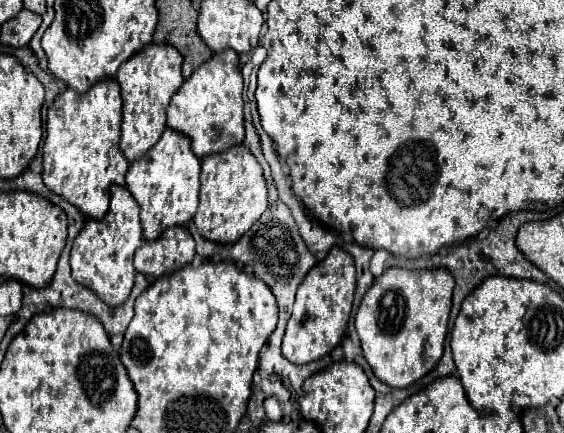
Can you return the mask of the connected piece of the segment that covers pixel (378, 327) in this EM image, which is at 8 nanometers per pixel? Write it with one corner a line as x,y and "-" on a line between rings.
386,269
360,301
356,331
374,375
390,387
408,387
432,371
442,357
452,307
454,277
448,269

